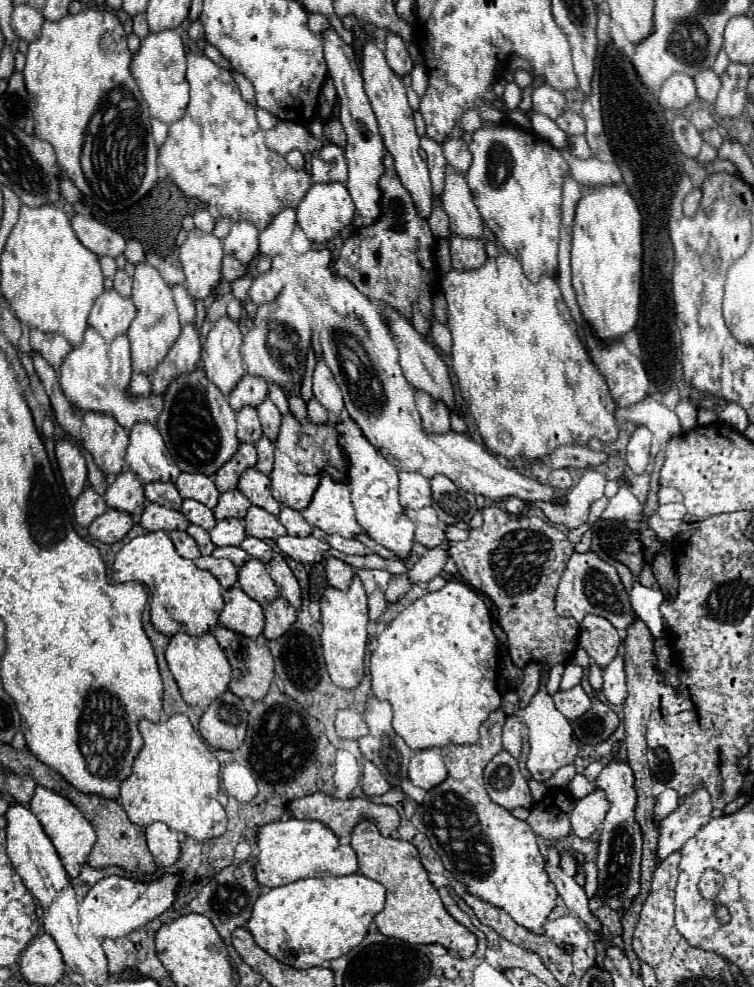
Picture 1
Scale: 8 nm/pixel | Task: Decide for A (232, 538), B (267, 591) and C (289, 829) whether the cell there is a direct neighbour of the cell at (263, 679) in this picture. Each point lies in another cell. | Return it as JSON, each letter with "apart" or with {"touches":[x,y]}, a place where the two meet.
{"A":"apart","B":"apart","C":"apart"}

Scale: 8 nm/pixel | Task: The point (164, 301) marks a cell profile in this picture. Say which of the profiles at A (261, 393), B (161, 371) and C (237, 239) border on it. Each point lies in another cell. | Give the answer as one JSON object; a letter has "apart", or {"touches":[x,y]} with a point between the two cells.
{"A":"apart","B":{"touches":[167,351]},"C":"apart"}

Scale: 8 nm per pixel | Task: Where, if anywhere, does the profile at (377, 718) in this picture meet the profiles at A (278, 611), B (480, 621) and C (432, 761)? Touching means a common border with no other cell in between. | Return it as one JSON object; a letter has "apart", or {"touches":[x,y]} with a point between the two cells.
{"A":"apart","B":{"touches":[392,722]},"C":{"touches":[408,764]}}

